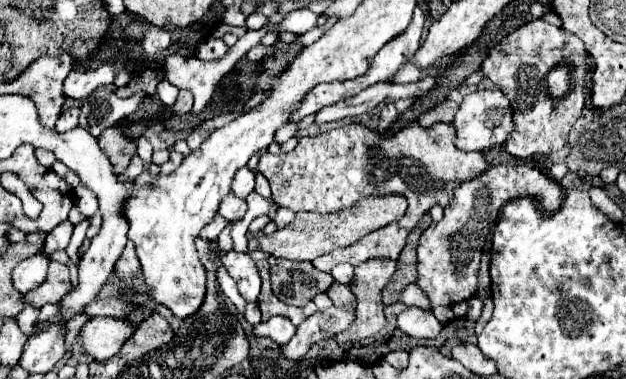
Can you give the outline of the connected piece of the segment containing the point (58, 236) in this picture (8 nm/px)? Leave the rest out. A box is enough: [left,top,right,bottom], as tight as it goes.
[44,219,74,251]

